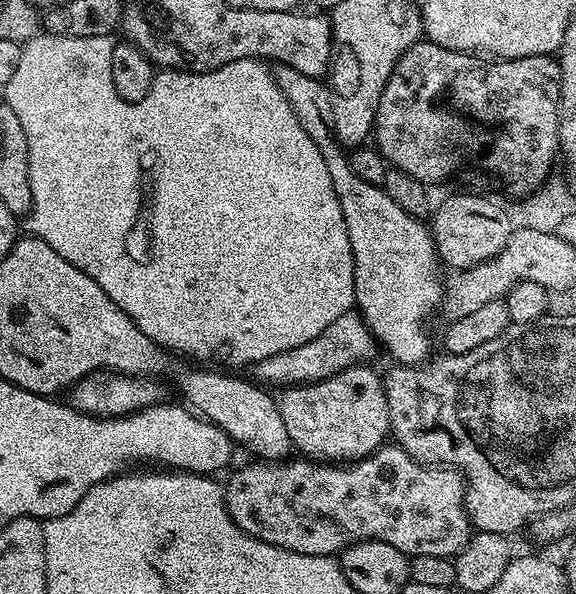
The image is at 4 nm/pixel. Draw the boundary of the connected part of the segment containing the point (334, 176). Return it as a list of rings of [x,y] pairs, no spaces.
[[[276,65],[273,73],[275,75],[275,83],[281,88],[283,95],[289,100],[289,104],[293,108],[293,112],[297,116],[297,120],[301,120],[301,128],[305,128],[305,132],[309,132],[309,136],[313,140],[313,144],[317,144],[317,148],[321,152],[321,156],[325,156],[325,168],[329,168],[329,180],[333,180],[333,192],[337,192],[337,200],[341,204],[341,216],[345,220],[345,232],[349,232],[349,244],[353,248],[353,284],[355,285],[355,306],[357,313],[363,318],[363,323],[371,330],[376,343],[380,347],[383,346],[389,353],[395,357],[394,361],[400,366],[417,366],[428,361],[431,350],[431,338],[427,335],[426,318],[431,313],[438,311],[443,305],[443,292],[445,289],[445,274],[441,269],[439,261],[439,253],[435,250],[435,241],[431,235],[430,225],[422,218],[414,218],[405,212],[405,208],[400,208],[387,193],[384,192],[382,185],[374,186],[369,184],[369,180],[361,180],[361,176],[353,176],[353,168],[348,151],[335,141],[335,125],[333,124],[333,104],[331,103],[331,92],[326,81],[314,78],[313,76],[305,76],[303,72],[297,72],[288,66]]]

